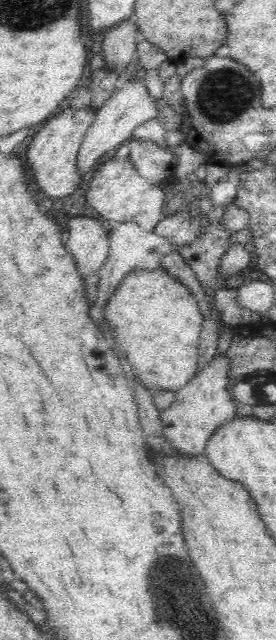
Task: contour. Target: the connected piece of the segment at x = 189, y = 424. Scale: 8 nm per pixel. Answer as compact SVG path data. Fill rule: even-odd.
M226 352L215 355L206 367L196 371L180 389L175 391L175 399L171 405L160 411L162 434L174 452L184 456L204 453L205 445L210 436L214 435L214 431L218 431L222 425L235 419L235 402L228 385L230 367L231 360Z

